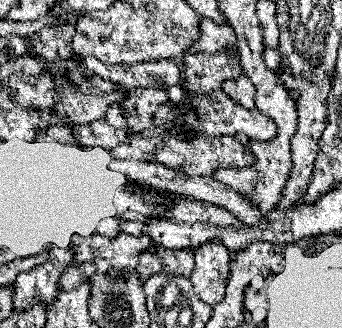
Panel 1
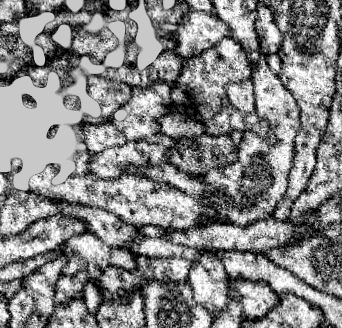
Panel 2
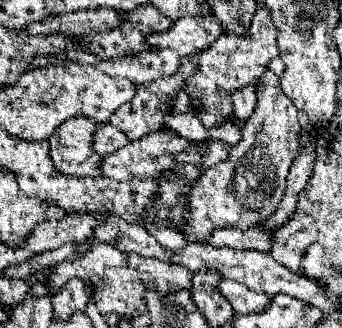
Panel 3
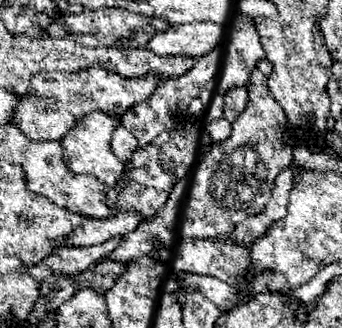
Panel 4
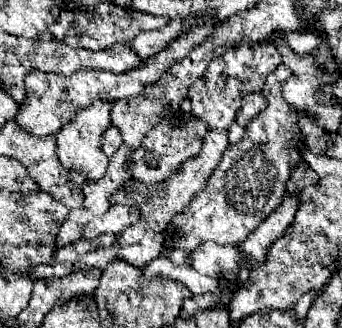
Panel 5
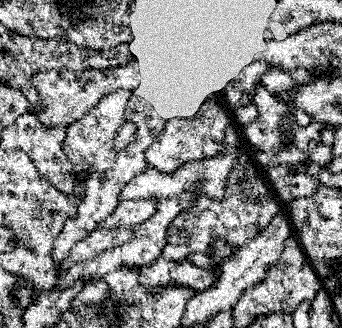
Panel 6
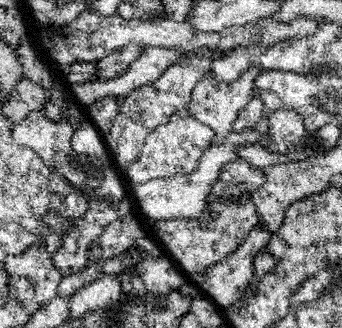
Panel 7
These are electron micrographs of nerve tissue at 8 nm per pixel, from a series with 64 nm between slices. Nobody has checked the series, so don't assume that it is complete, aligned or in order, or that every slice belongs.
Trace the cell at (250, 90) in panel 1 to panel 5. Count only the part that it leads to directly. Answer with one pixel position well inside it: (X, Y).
(252, 105)

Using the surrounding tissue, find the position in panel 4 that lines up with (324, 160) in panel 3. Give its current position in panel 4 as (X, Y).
(313, 158)

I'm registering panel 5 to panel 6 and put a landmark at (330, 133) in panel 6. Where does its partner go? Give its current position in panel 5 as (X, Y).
(338, 128)

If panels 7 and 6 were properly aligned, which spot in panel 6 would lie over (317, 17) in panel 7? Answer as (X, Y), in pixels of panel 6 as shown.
(314, 20)

